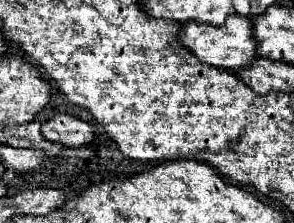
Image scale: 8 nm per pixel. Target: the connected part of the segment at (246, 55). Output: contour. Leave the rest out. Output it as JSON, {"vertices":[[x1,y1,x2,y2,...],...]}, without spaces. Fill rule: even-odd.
{"vertices":[[229,16,223,26,203,24,203,22,185,22,185,30,179,34,181,44,185,44,201,62,225,68,231,72,239,72,241,68,253,64,257,60,257,40,253,34,253,22,247,16]]}

